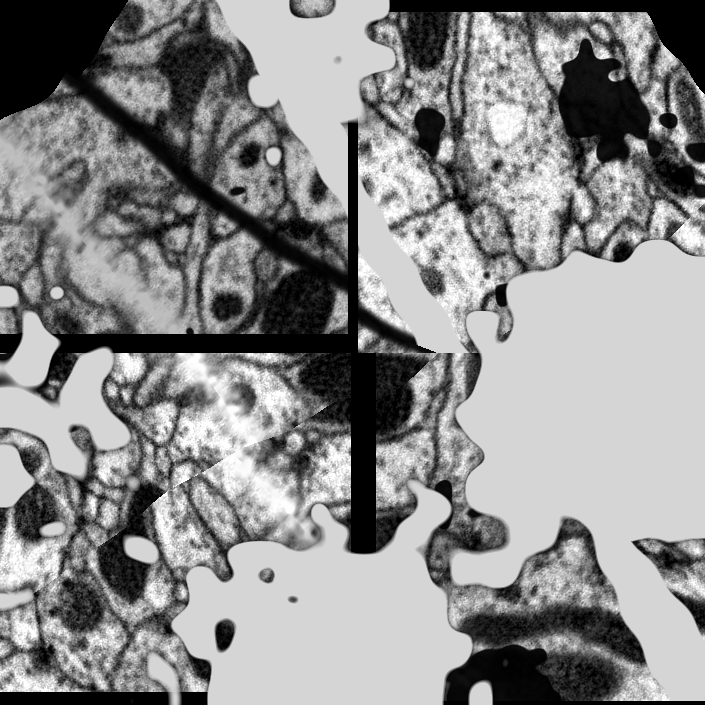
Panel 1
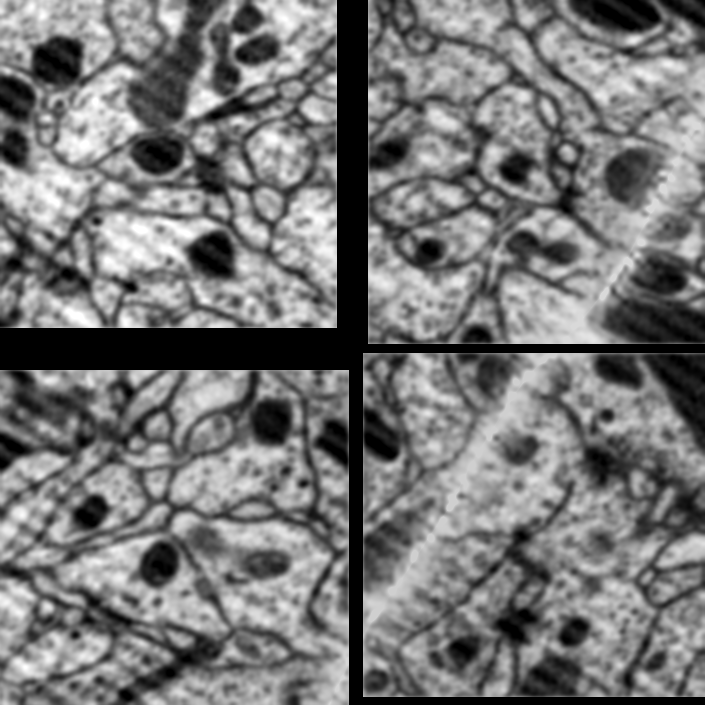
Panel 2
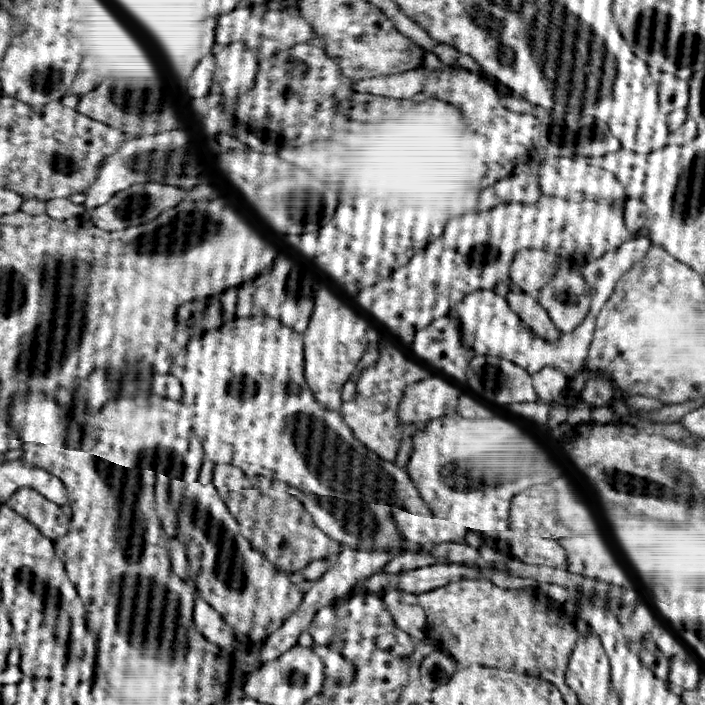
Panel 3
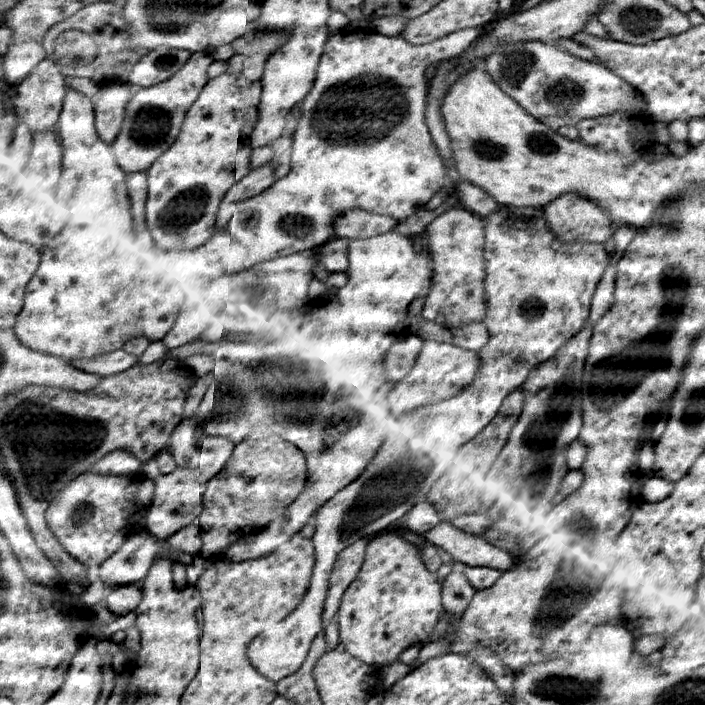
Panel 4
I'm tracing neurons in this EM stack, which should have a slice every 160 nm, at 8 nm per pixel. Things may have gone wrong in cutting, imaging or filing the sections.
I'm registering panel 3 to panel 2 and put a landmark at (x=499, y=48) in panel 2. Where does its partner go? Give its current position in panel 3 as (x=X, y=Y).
(x=254, y=7)

